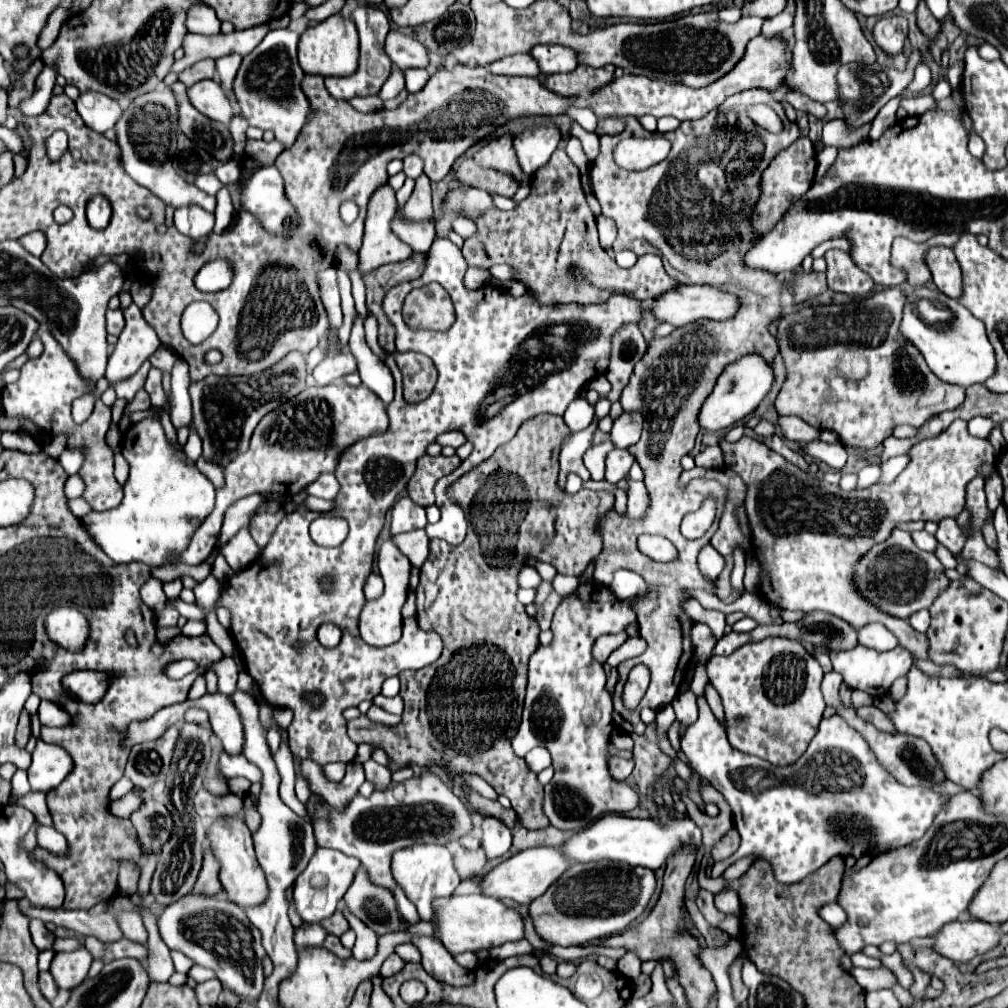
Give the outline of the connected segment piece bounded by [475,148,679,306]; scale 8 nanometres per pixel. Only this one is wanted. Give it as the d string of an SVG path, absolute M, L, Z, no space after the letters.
M557 148L553 152L553 160L533 176L531 184L531 196L527 196L513 212L499 212L499 210L485 210L475 218L477 232L475 238L483 244L483 252L489 258L497 258L513 268L515 280L525 286L525 290L539 302L539 304L601 304L603 300L609 300L613 294L625 294L633 296L637 300L655 300L675 288L679 282L673 280L665 268L659 256L645 254L639 256L637 264L629 270L623 270L617 266L615 260L601 248L597 238L595 220L591 216L591 210L585 208L585 194L581 188L581 176L577 166L571 162L567 152L563 148Z

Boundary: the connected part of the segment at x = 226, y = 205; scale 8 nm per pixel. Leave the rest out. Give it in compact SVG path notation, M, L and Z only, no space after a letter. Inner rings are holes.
M221 188L221 192L217 192L217 208L215 208L215 232L223 232L225 228L231 226L235 216L235 208L233 208L233 200L227 188Z

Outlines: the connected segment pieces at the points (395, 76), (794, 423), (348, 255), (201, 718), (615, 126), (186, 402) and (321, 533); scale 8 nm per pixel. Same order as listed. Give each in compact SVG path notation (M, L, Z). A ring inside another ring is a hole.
M393 68L393 72L391 72L391 76L387 78L387 82L383 84L383 88L381 88L379 96L381 96L381 98L383 98L383 102L385 102L385 100L395 98L395 96L397 96L403 88L405 88L405 78L403 78L403 72L401 72L399 68Z
M781 416L779 418L779 428L787 440L793 440L797 444L805 444L809 440L819 438L819 430L811 428L807 422L795 418L795 416Z
M339 246L339 258L343 260L343 264L339 268L345 270L347 274L357 268L357 254L353 254L347 246Z
M189 709L184 716L184 720L206 728L211 728L208 713L204 710Z
M617 117L601 119L598 122L597 128L595 128L595 134L603 136L603 128L611 128L611 134L615 134L615 132L620 134L625 129L625 120Z
M177 358L171 370L171 396L169 396L169 416L175 428L189 426L192 421L192 404L189 396L189 366L185 360Z
M315 518L311 522L311 540L323 548L341 546L347 538L347 524L343 518Z

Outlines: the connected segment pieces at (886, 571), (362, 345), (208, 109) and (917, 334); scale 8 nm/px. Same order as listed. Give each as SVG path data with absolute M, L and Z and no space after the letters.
M893 530L889 540L877 544L863 556L861 564L857 564L855 580L865 598L873 600L877 608L897 618L909 618L911 614L929 608L929 604L949 588L949 578L945 576L945 568L937 556L919 550L911 534L903 530Z
M359 314L355 319L351 335L349 338L349 350L357 358L359 366L359 376L363 384L375 392L385 404L393 400L393 376L387 364L371 352L371 348L366 343L363 320Z
M201 80L187 90L191 104L211 120L217 120L225 126L233 120L233 108L225 96L225 90L215 80Z
M919 286L909 290L901 332L905 332L907 340L921 350L929 368L947 384L969 388L971 384L983 384L997 372L995 350L989 342L983 322L975 318L963 304L935 288Z

